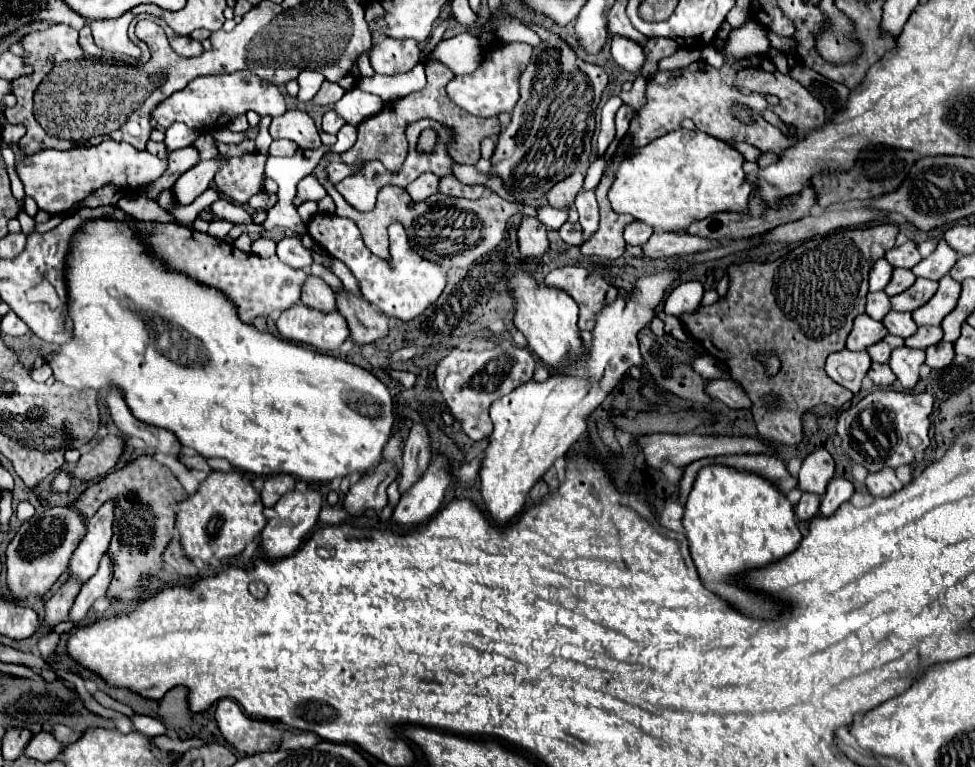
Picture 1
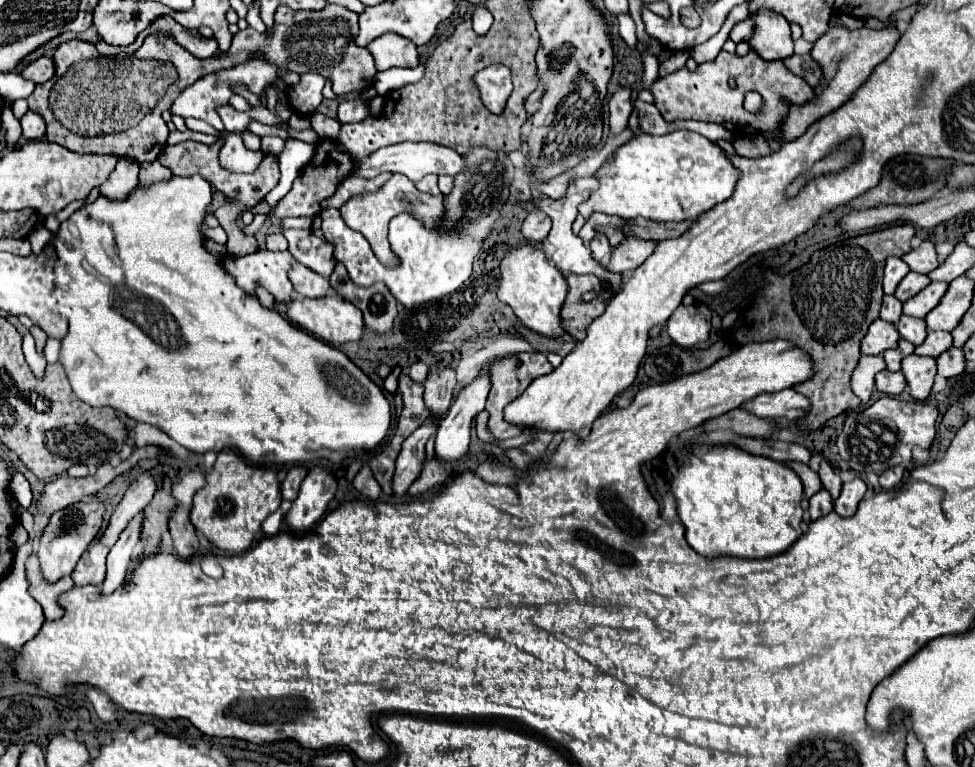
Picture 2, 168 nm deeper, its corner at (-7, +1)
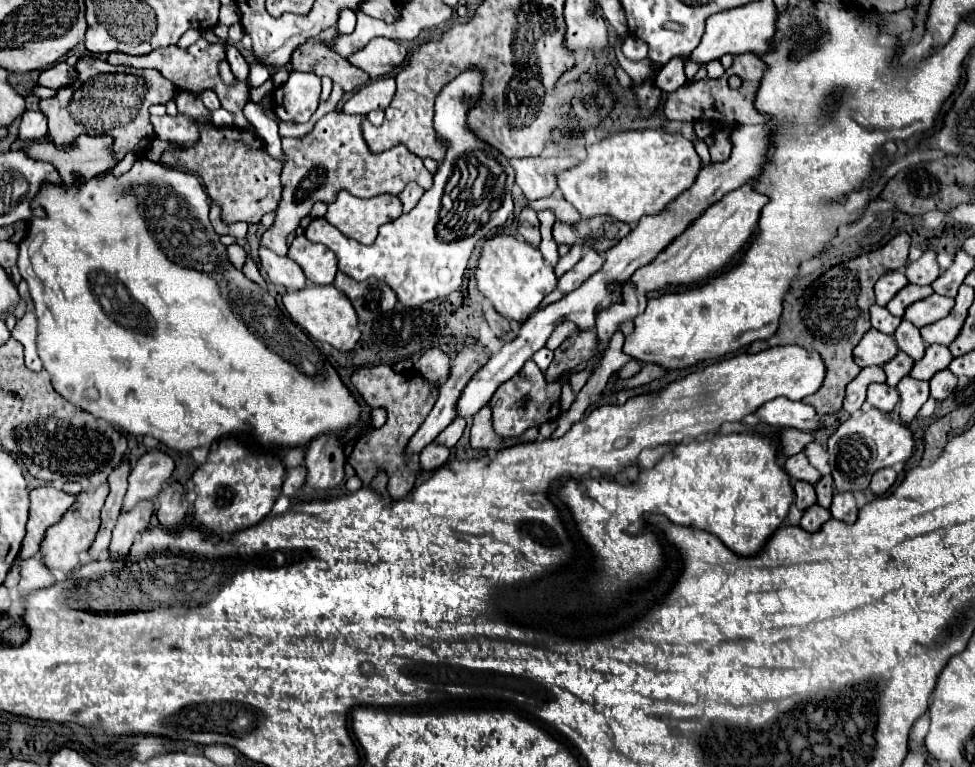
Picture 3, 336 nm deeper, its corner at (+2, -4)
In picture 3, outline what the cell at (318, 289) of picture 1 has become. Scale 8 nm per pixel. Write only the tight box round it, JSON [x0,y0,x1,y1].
[261,247,307,291]

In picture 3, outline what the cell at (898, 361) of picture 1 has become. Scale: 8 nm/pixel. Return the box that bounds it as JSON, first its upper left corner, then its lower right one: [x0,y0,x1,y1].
[897,375,929,423]

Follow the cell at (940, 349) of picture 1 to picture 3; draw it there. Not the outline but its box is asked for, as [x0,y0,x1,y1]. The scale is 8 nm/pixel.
[929,369,957,401]

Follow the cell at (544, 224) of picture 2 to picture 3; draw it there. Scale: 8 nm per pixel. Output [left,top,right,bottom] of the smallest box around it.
[519,209,541,245]

